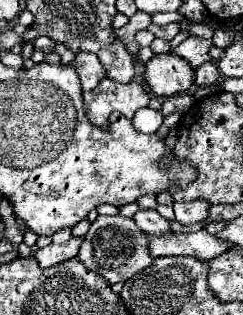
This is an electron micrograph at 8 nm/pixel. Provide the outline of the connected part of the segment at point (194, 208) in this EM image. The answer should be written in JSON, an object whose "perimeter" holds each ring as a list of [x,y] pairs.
{"perimeter":[[[193,201],[193,203],[175,203],[175,221],[181,225],[193,225],[207,219],[209,205],[205,201]]]}

